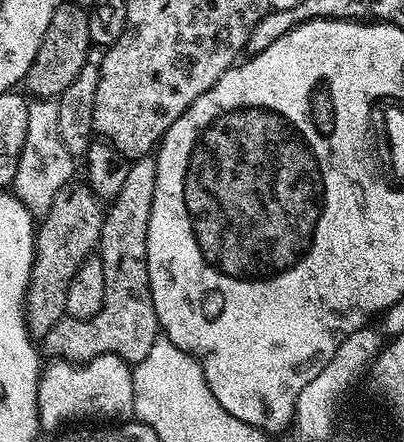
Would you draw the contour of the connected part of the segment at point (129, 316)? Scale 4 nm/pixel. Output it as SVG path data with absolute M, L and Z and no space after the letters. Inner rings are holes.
M150 156L130 161L127 181L123 184L123 192L112 199L105 215L105 223L101 229L101 241L99 243L99 257L103 264L103 276L105 277L105 306L95 316L87 320L62 318L51 332L43 335L43 342L47 349L53 353L52 357L66 362L87 362L91 358L97 358L101 354L115 354L124 362L136 364L142 362L151 352L151 344L159 336L157 313L151 300L151 288L149 287L149 273L147 272L147 224L151 220L151 208L157 191L157 159Z

